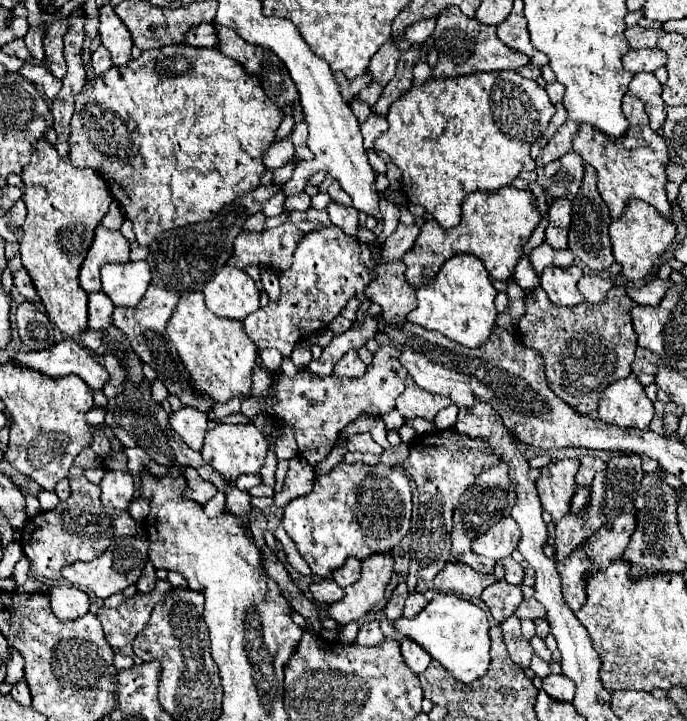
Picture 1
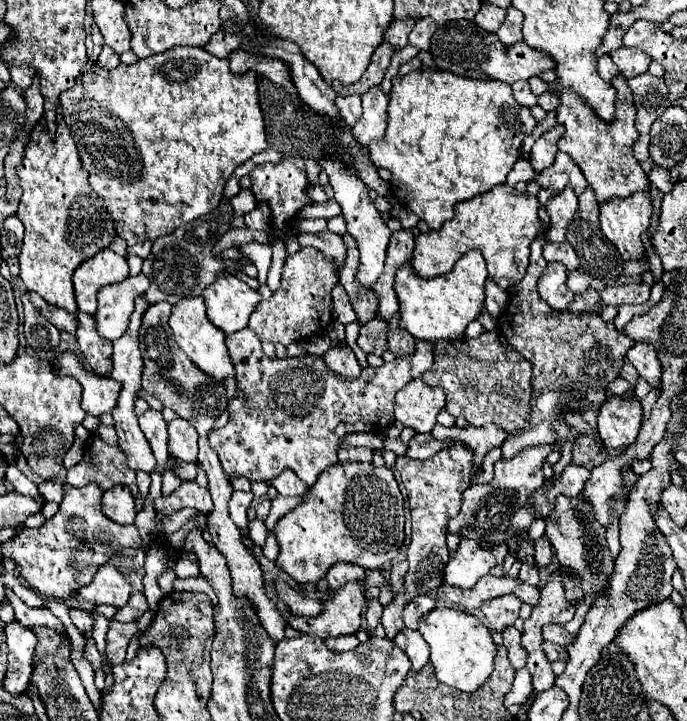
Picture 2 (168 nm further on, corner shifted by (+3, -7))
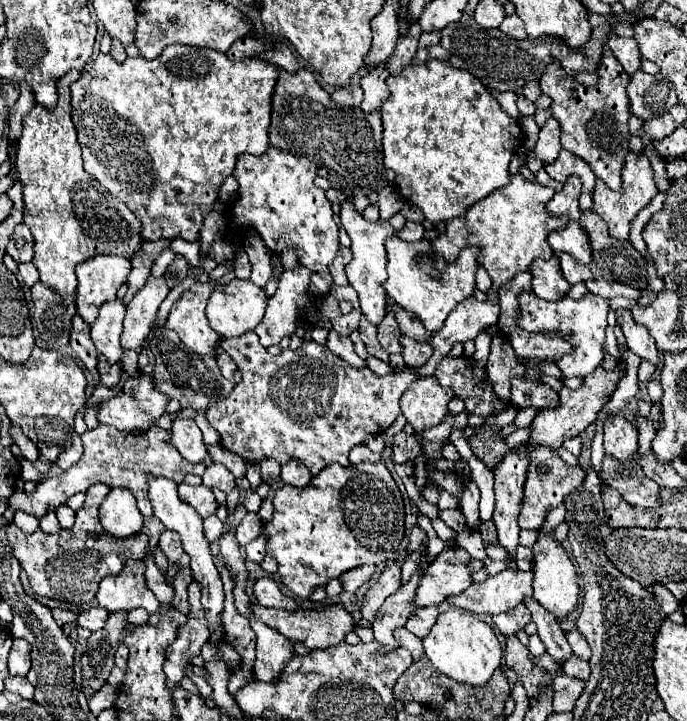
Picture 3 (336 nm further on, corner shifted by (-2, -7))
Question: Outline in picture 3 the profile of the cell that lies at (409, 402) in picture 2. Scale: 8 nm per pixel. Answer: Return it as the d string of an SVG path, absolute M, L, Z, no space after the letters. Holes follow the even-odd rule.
M423 377L409 385L401 395L401 411L417 433L431 429L449 413L447 403L453 393L437 383L437 377Z

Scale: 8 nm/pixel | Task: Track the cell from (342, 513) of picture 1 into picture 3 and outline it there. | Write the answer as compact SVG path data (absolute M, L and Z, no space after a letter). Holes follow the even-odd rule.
M383 461L347 467L331 463L303 489L279 487L273 507L271 523L261 525L261 535L267 539L265 553L275 557L281 583L299 599L311 599L317 587L325 587L349 569L399 557L405 511L401 491Z

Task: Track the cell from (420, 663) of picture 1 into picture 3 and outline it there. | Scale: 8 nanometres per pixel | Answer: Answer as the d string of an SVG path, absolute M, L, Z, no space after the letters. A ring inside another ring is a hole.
M405 627L395 631L395 639L397 639L397 643L399 643L401 647L405 647L405 649L411 653L413 661L417 661L417 659L423 655L423 643L421 643L421 639L415 637L413 633L409 633Z

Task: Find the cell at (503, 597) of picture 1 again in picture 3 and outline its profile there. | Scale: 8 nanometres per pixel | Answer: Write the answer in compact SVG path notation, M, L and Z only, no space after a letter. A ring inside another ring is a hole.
M521 603L521 607L515 607L513 611L505 611L505 613L499 613L493 617L493 623L497 625L497 629L503 635L513 635L513 633L525 629L525 625L529 621L531 621L531 615L529 615L529 609L525 607L525 603Z

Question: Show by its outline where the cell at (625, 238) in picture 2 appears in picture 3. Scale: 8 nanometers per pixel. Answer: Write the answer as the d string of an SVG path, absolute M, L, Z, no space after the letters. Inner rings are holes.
M629 151L627 157L625 157L621 177L623 177L623 189L621 191L611 191L601 179L597 179L595 191L593 191L593 203L595 203L593 209L609 225L609 235L613 235L615 239L627 239L629 237L631 221L657 195L657 187L655 187L655 181L653 181L653 167L651 167L645 153Z

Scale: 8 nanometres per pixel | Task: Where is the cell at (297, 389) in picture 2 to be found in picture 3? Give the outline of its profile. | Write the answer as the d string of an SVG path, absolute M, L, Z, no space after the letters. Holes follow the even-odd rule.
M475 297L465 299L449 313L443 329L433 335L433 357L425 367L405 367L385 377L371 373L367 367L351 367L315 341L305 341L297 351L285 349L281 355L273 357L259 343L255 331L233 339L221 339L221 347L231 355L243 379L225 399L207 407L207 421L219 431L221 445L249 463L259 463L267 457L279 463L301 459L313 475L329 463L345 467L349 465L349 451L355 445L365 443L371 435L387 431L397 419L401 413L399 397L409 387L409 381L433 375L453 343L473 341L479 331L497 323L497 315L499 307L495 303Z

